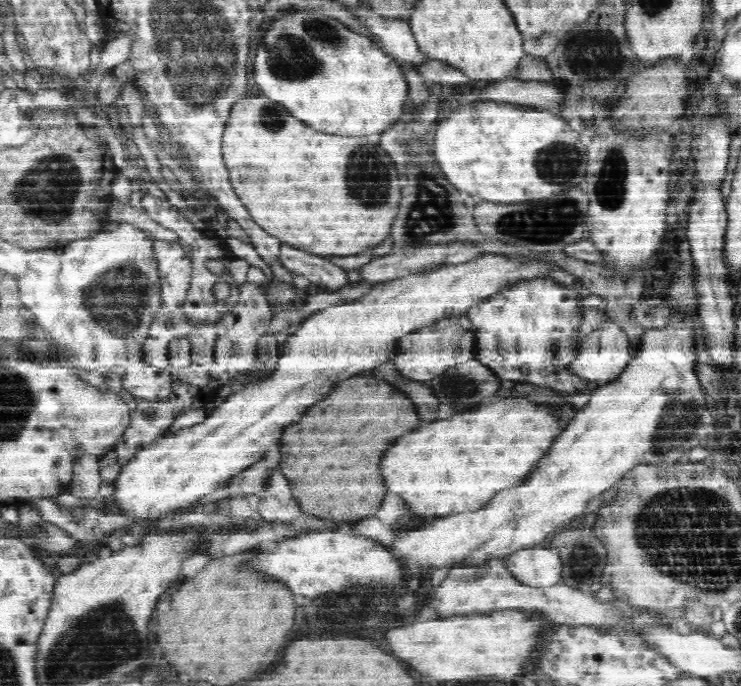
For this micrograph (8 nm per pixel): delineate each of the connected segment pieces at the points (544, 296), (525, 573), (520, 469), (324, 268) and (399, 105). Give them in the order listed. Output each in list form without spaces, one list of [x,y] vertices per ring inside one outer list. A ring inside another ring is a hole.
[[[550,276],[522,281],[511,289],[504,290],[502,294],[495,294],[484,302],[471,306],[467,315],[475,338],[474,356],[502,379],[515,383],[530,382],[534,386],[562,394],[587,392],[592,386],[589,380],[571,371],[571,364],[575,362],[579,351],[578,336],[584,318],[583,298],[576,287],[560,284]]]
[[[536,544],[514,551],[506,557],[511,573],[524,584],[554,586],[563,577],[563,562],[559,550]]]
[[[528,397],[494,398],[478,410],[456,412],[454,418],[436,420],[396,440],[384,454],[384,476],[387,488],[407,500],[409,515],[433,519],[439,516],[478,510],[504,489],[522,484],[536,464],[550,452],[550,446],[562,434],[562,416],[554,406],[536,404]]]
[[[282,244],[282,254],[280,258],[284,260],[284,266],[290,269],[292,274],[300,274],[306,276],[310,282],[320,282],[331,292],[340,289],[346,285],[346,270],[332,264],[330,260],[326,260],[324,256],[306,252],[306,250],[298,250],[290,244]]]
[[[300,10],[272,24],[254,45],[254,80],[269,100],[280,102],[289,112],[328,134],[368,136],[392,128],[403,116],[410,90],[403,65],[372,39],[344,26],[343,22],[324,16],[318,10]]]

